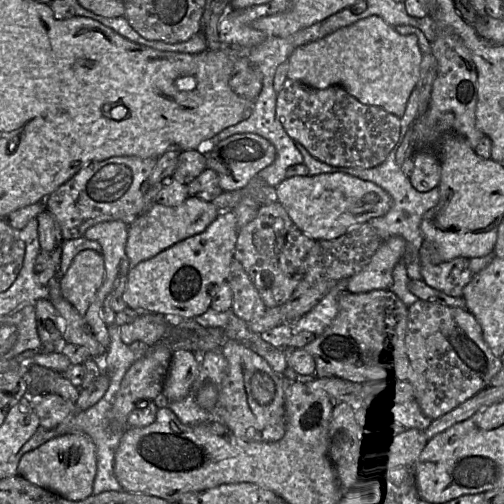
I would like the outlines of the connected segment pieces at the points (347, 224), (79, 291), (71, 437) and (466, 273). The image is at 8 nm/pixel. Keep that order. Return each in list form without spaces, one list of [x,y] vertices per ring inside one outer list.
[[[343,172],[292,176],[275,188],[277,201],[293,223],[313,240],[335,239],[356,226],[385,215],[392,205],[392,198],[384,189]]]
[[[83,250],[61,277],[61,293],[84,316],[104,282],[104,275],[103,255],[93,250]]]
[[[83,433],[65,434],[49,440],[24,454],[17,467],[18,476],[69,501],[82,501],[93,495],[96,472],[96,447]]]
[[[463,257],[440,264],[423,263],[420,265],[422,279],[427,285],[453,297],[462,297],[463,289],[473,277],[473,273],[468,266],[469,259]]]

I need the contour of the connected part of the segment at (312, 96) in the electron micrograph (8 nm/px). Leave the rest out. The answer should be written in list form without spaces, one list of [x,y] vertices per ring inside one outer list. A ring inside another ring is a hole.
[[[287,78],[277,94],[276,115],[285,132],[295,142],[302,144],[319,161],[335,167],[368,169],[380,165],[400,134],[400,118],[377,106],[362,104],[341,86],[317,89]]]

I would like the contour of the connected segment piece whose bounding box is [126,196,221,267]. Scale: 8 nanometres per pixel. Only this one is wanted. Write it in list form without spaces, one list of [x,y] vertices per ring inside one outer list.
[[[191,196],[175,207],[153,204],[129,225],[126,243],[126,257],[129,265],[136,266],[175,243],[203,232],[220,212],[212,202]]]

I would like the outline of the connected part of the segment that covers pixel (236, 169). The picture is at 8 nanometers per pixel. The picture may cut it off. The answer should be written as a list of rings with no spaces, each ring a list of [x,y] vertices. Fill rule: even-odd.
[[[254,133],[234,134],[215,145],[206,146],[204,153],[206,168],[217,173],[223,191],[243,188],[260,170],[270,165],[276,156],[275,147],[267,139]]]

